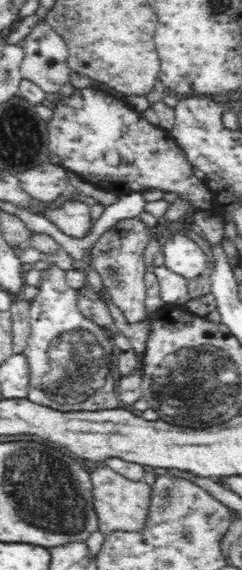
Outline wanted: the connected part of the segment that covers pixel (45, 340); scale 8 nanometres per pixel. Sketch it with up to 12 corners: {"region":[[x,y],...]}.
{"region":[[55,264],[23,351],[27,398],[63,412],[120,407],[116,347]]}

